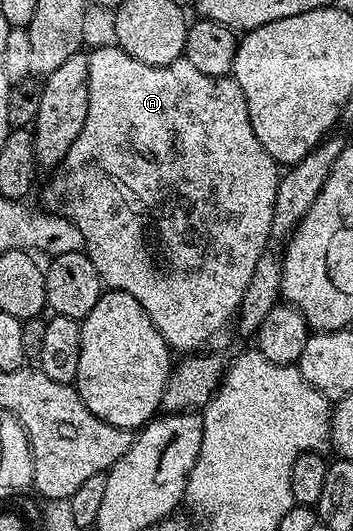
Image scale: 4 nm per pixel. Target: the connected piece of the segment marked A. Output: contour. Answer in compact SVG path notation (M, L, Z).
M115 44L109 46L100 46L96 51L88 54L88 115L86 116L86 124L82 124L82 132L78 132L78 140L74 140L74 144L70 144L70 152L66 152L66 156L61 160L59 166L56 167L51 175L52 183L44 190L44 206L43 209L53 216L59 216L70 220L70 224L74 224L78 228L78 232L82 232L84 237L84 245L86 253L90 261L94 264L94 268L98 272L101 283L105 287L113 290L121 290L130 296L134 296L134 300L138 300L138 304L142 304L142 308L146 312L146 316L150 316L150 320L154 324L154 328L158 328L158 332L164 337L165 342L173 351L184 350L180 352L196 352L204 346L228 321L237 317L240 305L242 304L242 296L246 292L246 284L250 284L250 276L254 273L254 264L258 264L258 256L262 256L268 249L268 242L272 238L272 221L274 220L274 196L278 192L278 184L280 183L281 171L278 169L278 163L272 159L270 152L266 152L266 148L262 148L262 144L258 144L258 136L254 136L254 128L250 124L250 112L246 108L246 96L242 92L242 88L231 76L223 78L211 78L206 76L206 72L198 72L198 68L194 68L194 64L190 64L182 56L178 60L174 60L165 66L151 66L150 64L142 64L142 60L134 60L134 56L127 54L122 47Z

